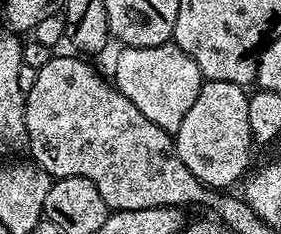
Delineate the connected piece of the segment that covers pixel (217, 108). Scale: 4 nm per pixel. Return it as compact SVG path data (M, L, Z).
M204 80L193 107L189 107L181 127L173 136L181 163L185 163L185 167L189 167L191 174L208 190L227 189L239 180L240 184L252 168L248 90L237 83Z

